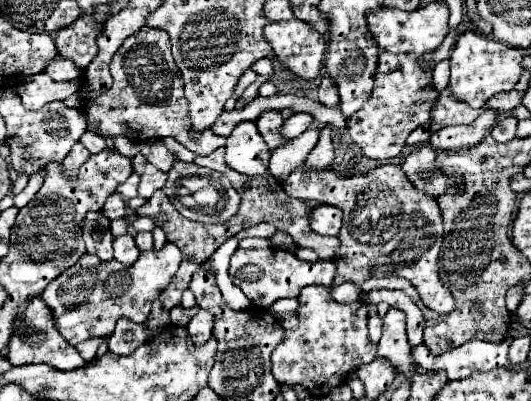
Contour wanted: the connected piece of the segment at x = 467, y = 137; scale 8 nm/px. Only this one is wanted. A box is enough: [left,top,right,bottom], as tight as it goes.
[429,110,499,152]

